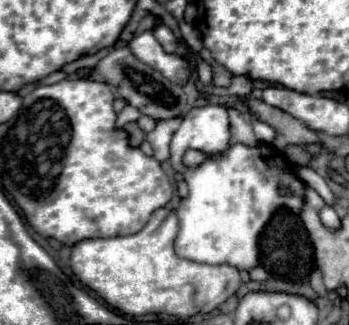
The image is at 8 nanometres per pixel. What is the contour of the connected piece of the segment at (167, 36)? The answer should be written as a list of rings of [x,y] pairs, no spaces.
[[[157,25],[155,29],[153,29],[153,35],[157,37],[157,41],[163,45],[163,49],[165,51],[169,51],[169,53],[173,53],[175,51],[175,35],[173,35],[173,31],[167,27],[167,25]]]

